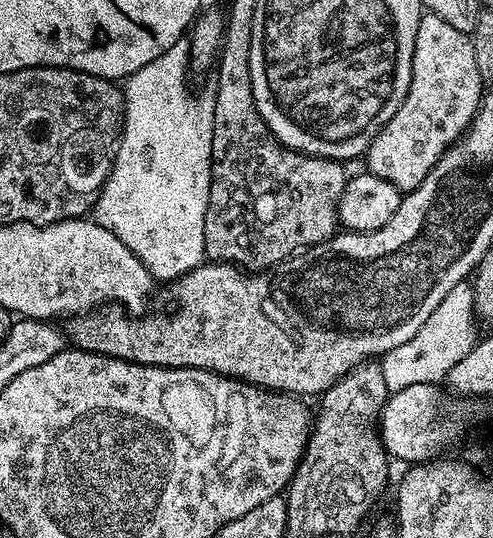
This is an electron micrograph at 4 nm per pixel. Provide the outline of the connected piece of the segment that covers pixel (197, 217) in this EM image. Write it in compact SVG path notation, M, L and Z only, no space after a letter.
M182 40L176 42L171 48L167 48L167 52L163 52L163 56L151 60L151 64L143 64L143 68L139 68L139 72L135 72L130 78L124 79L125 131L121 134L121 143L117 149L109 178L101 187L101 195L97 197L97 205L91 211L92 217L98 224L103 228L107 228L107 232L115 232L115 236L119 236L119 240L123 240L123 244L127 244L127 248L131 248L131 252L135 252L135 256L139 256L139 260L149 269L154 279L161 281L162 278L166 284L182 278L184 274L191 272L196 266L200 266L202 262L206 261L203 228L205 227L205 213L209 203L209 189L213 183L213 157L211 156L213 95L209 92L206 92L202 98L192 98L189 95L189 70L191 71L189 43Z

